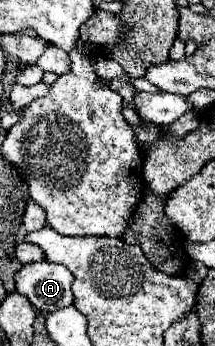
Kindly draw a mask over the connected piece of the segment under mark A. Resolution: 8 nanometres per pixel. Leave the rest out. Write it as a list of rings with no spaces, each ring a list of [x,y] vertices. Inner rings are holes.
[[[46,259],[28,263],[16,273],[16,291],[26,295],[40,313],[52,313],[74,303],[72,275],[66,267]]]

